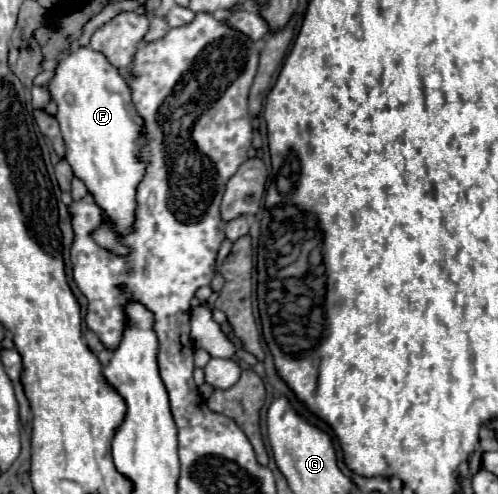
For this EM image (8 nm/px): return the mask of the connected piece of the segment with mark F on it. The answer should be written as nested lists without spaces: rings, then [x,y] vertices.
[[[80,46],[64,56],[58,58],[56,72],[48,82],[46,90],[50,92],[52,100],[58,104],[58,122],[66,142],[66,160],[72,166],[74,174],[84,180],[88,192],[94,196],[96,204],[104,210],[104,214],[116,224],[120,234],[128,234],[134,222],[134,206],[136,206],[136,186],[144,176],[144,164],[138,160],[138,150],[142,144],[144,120],[136,114],[136,108],[130,98],[130,88],[126,80],[118,74],[118,70],[106,60],[104,54]]]

